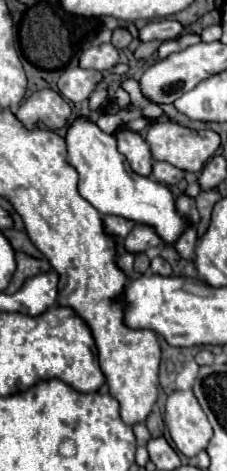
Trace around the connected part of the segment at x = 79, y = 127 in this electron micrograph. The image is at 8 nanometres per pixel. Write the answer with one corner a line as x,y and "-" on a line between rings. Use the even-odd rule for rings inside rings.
82,117
76,119
68,127
66,145
68,161
80,175
80,195
90,201
98,209
98,213
118,215
134,223
150,225
164,245
174,245
184,229
188,225
194,225
188,215
178,213
176,199
164,183
158,183
152,177
142,177
128,169
128,161
124,161
124,155
116,149
116,139
108,133
102,133
96,123
90,123

